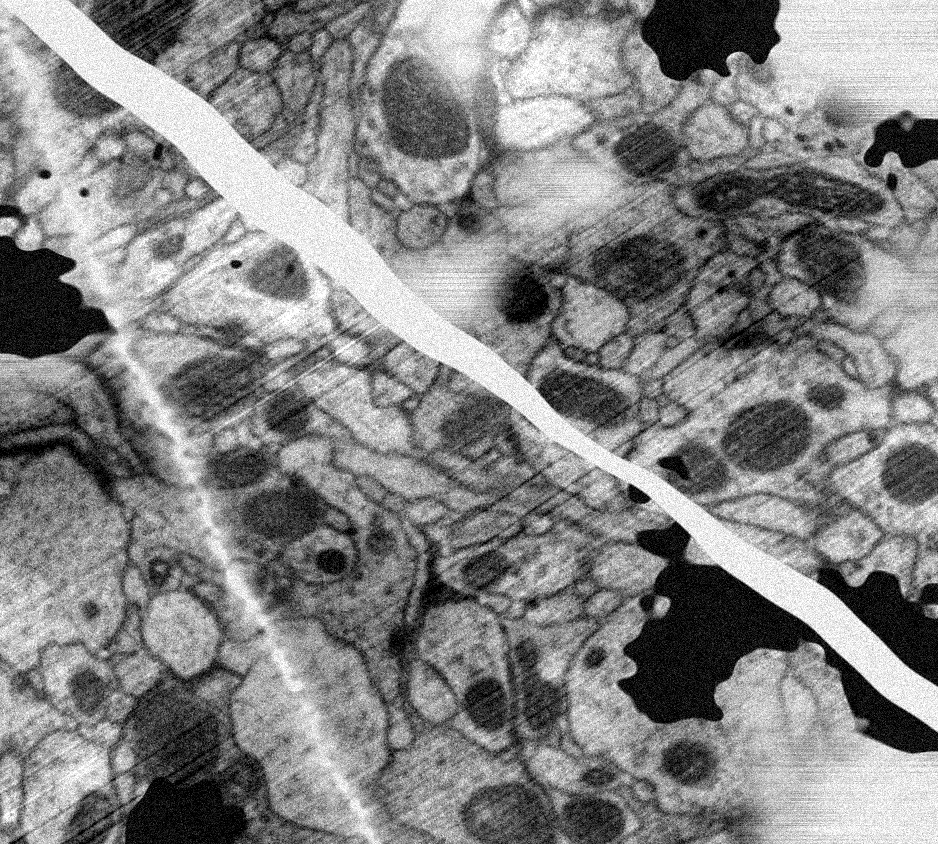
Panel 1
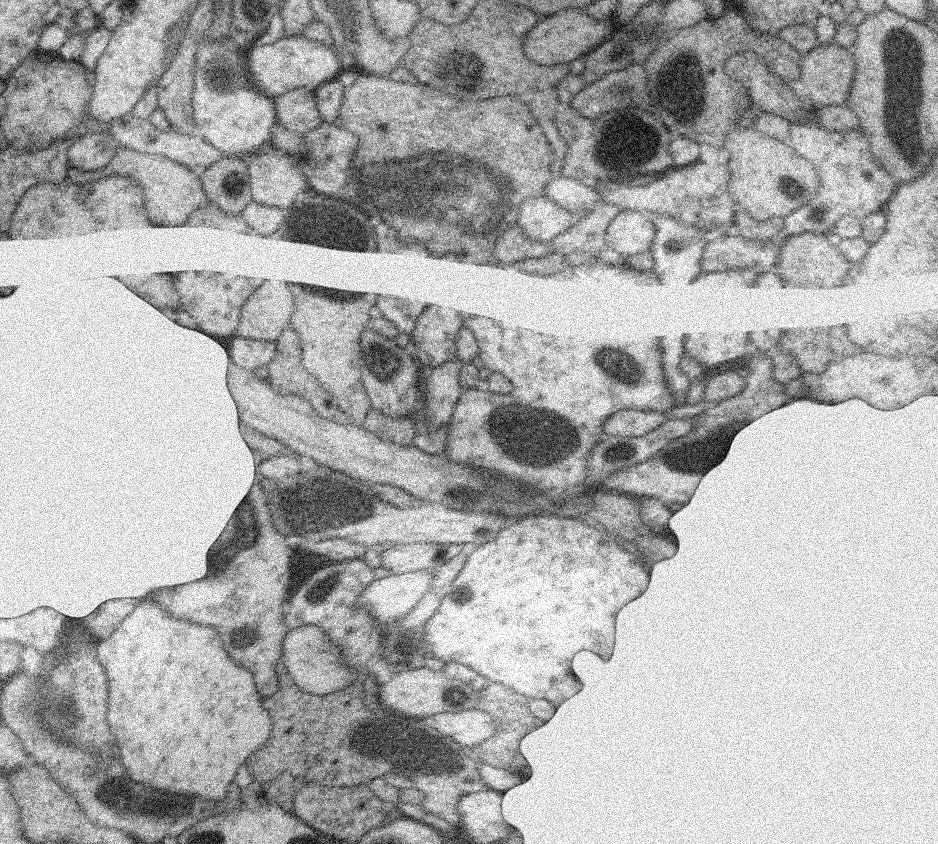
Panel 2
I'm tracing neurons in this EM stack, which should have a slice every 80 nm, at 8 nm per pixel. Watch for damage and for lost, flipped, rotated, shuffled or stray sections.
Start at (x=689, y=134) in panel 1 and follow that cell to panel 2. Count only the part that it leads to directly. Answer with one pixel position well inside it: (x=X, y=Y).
(x=561, y=38)

